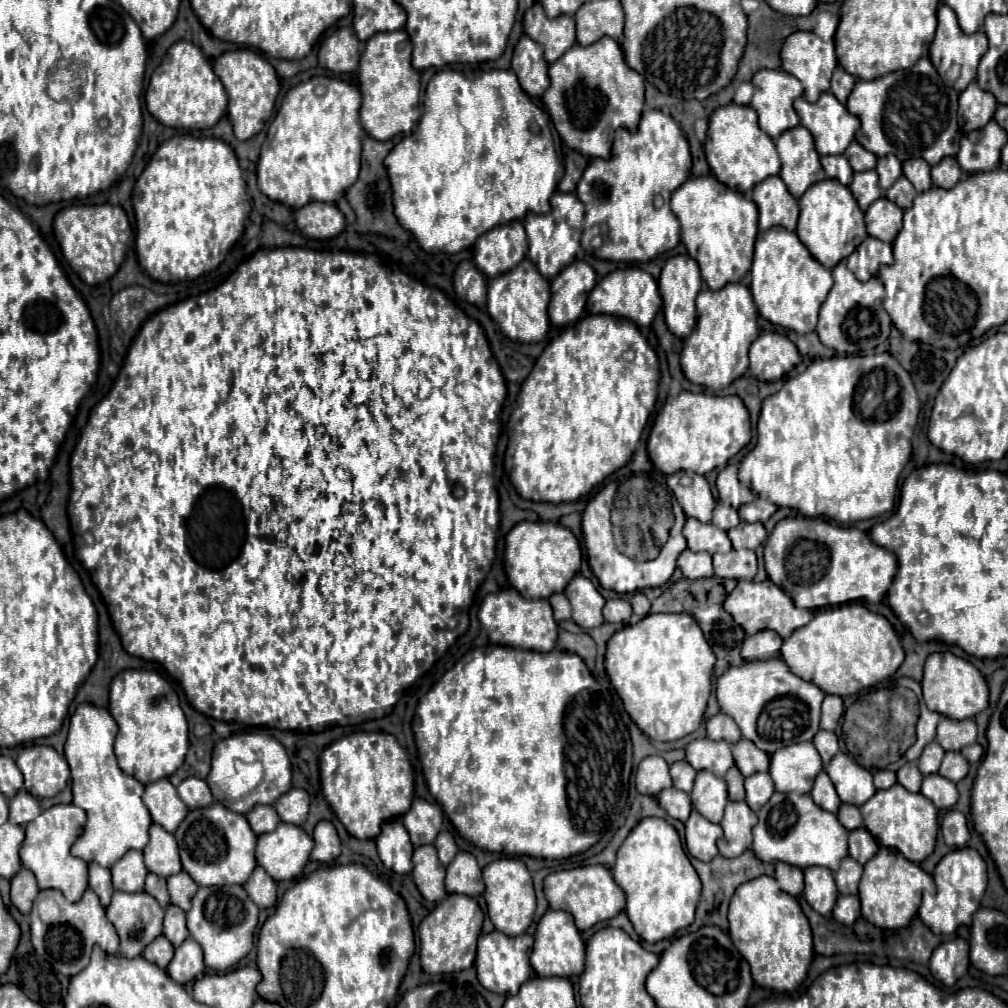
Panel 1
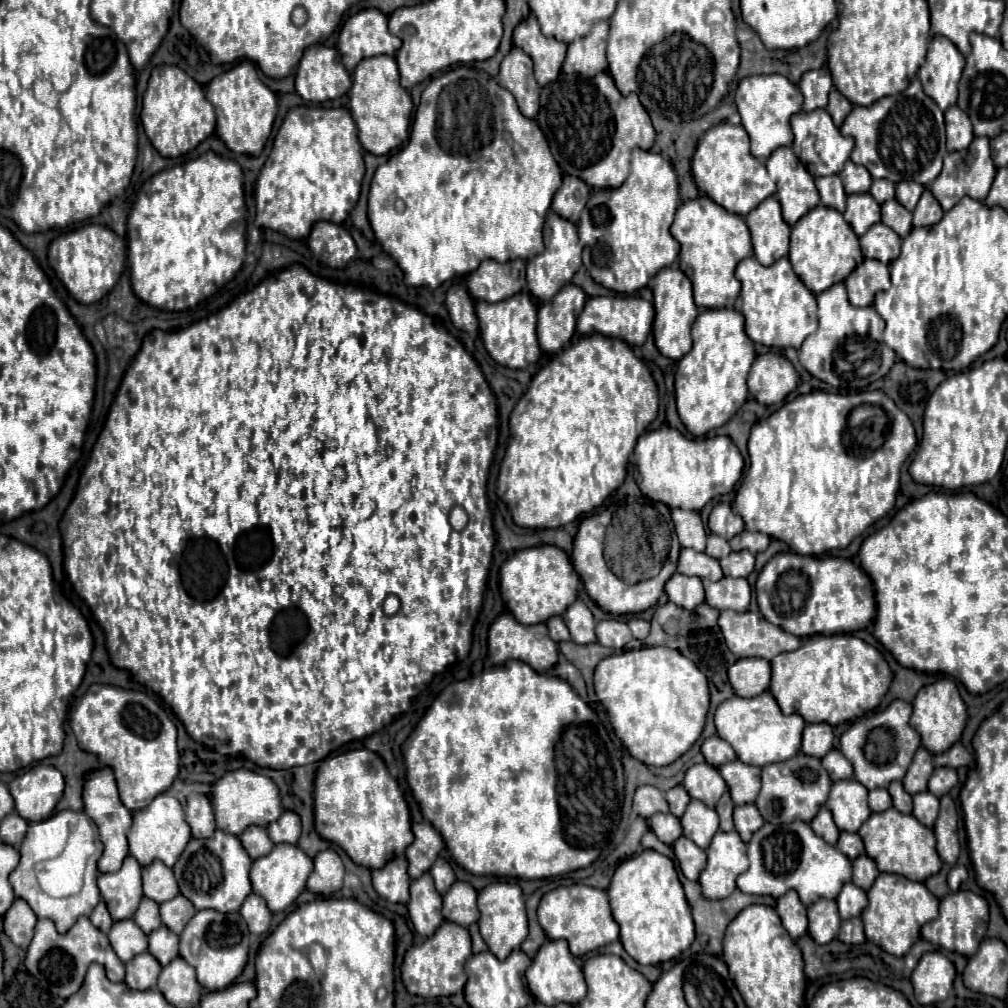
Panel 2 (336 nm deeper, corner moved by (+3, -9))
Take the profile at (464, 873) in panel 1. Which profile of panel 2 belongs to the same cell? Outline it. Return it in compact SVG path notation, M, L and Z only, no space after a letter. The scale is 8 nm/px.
M454 882L454 886L444 894L442 916L448 922L470 926L478 920L476 908L476 890L468 882Z

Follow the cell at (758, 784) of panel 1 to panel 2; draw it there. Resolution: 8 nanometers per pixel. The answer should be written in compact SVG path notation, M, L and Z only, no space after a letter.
M744 804L734 808L734 828L742 836L742 840L748 844L752 834L762 828L764 820L758 814L758 808L754 804Z

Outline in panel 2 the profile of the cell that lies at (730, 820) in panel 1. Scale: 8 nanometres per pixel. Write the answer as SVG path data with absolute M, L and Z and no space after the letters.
M736 830L716 832L706 850L706 866L698 878L706 898L728 898L736 890L736 878L748 870L746 844Z

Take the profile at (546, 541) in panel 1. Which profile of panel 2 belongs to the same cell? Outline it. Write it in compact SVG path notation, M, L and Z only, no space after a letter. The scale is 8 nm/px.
M534 546L518 550L500 568L500 592L512 616L522 624L546 622L554 614L562 616L566 606L576 600L580 578L574 572L570 558L556 546Z

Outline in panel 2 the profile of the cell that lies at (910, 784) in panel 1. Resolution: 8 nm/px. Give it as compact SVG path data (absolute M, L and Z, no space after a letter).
M892 782L888 786L888 792L892 796L894 808L902 814L910 814L912 812L912 796L902 788L902 782Z

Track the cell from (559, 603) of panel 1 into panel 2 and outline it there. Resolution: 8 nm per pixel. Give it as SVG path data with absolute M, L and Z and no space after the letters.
M554 616L546 622L548 630L550 630L550 638L554 638L554 642L562 642L562 640L570 640L570 632L564 624L564 620L560 616Z

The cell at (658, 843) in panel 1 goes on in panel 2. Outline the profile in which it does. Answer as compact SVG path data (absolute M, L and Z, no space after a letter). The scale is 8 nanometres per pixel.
M642 850L618 866L610 888L612 916L620 926L620 942L638 964L662 964L676 958L694 942L694 922L674 862L654 850Z

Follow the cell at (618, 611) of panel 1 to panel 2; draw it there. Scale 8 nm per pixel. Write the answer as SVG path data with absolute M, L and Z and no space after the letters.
M602 620L596 624L596 638L602 646L620 650L626 646L626 642L632 640L632 634L630 634L630 628L626 622Z

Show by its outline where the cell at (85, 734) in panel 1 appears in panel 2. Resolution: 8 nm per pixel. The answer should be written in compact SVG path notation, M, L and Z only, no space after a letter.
M100 768L88 774L88 782L84 784L84 812L96 822L100 840L104 844L104 854L98 860L98 870L100 872L116 872L124 858L128 856L128 840L126 834L132 826L132 812L120 802L118 790L116 790L116 780L110 768Z

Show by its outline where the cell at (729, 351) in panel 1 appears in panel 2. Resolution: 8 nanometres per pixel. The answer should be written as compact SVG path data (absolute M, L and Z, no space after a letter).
M734 308L700 312L692 326L692 340L692 350L676 368L675 396L680 420L692 436L700 438L706 432L724 426L746 402L746 378L756 352L754 342L744 332L744 316Z

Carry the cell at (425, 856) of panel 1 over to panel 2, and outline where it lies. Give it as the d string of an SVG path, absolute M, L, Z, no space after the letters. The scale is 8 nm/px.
M422 874L420 878L412 880L410 884L410 902L408 902L408 916L414 924L414 930L422 938L430 938L434 930L442 924L442 896L434 888L434 880L430 874Z

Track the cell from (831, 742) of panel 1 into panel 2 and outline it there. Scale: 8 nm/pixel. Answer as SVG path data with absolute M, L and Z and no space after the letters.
M830 750L830 752L822 758L822 766L828 770L832 782L854 778L854 770L852 770L850 762L844 758L844 754L842 754L840 750Z

